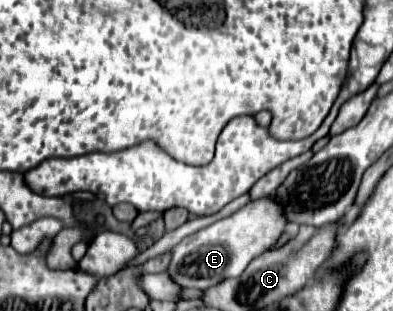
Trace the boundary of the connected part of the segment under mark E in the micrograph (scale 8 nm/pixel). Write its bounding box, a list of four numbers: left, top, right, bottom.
[168,196,286,290]

